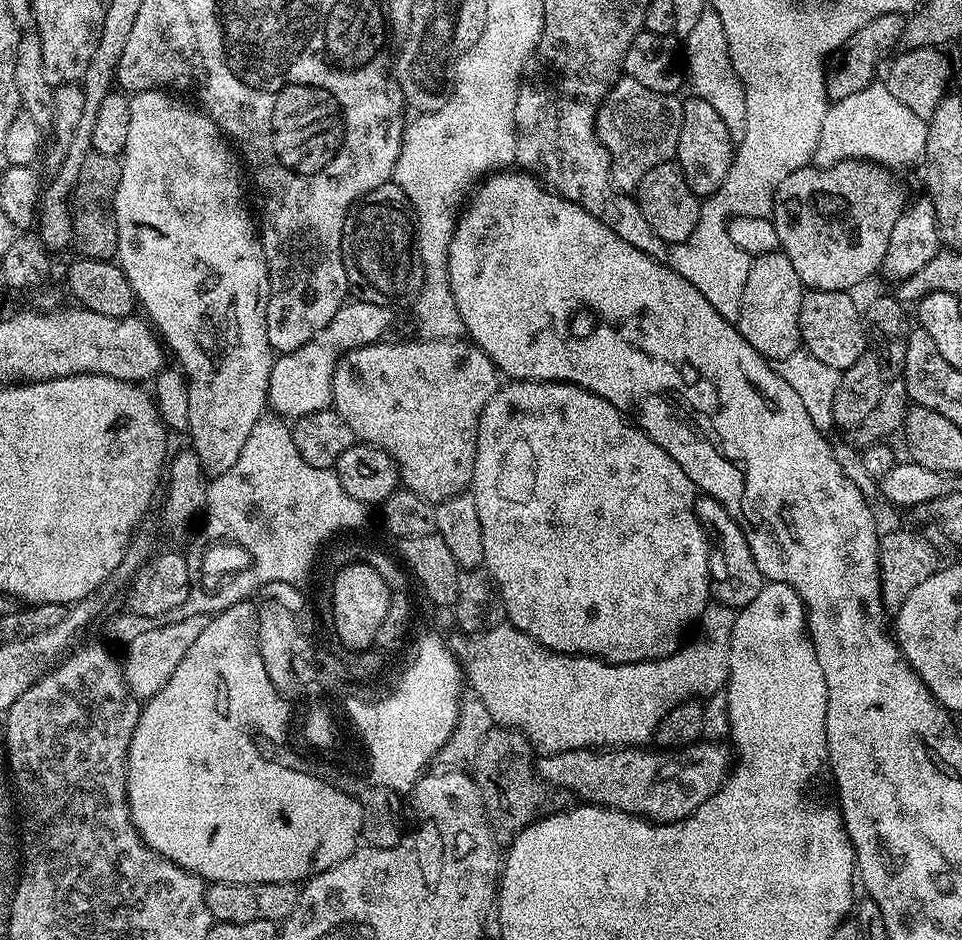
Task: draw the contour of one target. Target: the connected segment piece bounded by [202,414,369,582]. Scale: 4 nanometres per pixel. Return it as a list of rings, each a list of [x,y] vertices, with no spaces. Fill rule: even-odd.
[[[276,414],[261,416],[254,430],[250,430],[250,438],[246,438],[238,462],[234,462],[226,474],[211,477],[207,486],[202,513],[205,538],[236,545],[245,553],[248,551],[247,559],[252,566],[259,568],[261,574],[271,574],[273,579],[281,582],[294,582],[305,574],[305,568],[314,568],[316,551],[323,540],[330,539],[343,528],[360,528],[368,520],[369,509],[342,490],[342,482],[338,482],[333,469],[310,466],[310,462],[298,454],[291,427]]]

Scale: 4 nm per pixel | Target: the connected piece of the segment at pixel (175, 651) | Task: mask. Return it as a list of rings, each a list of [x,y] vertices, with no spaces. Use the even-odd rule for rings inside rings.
[[[207,615],[195,616],[194,618],[182,618],[182,622],[170,622],[166,626],[158,626],[158,630],[145,630],[145,632],[134,638],[122,652],[122,667],[124,669],[124,681],[128,687],[128,693],[138,701],[147,702],[166,686],[170,674],[178,670],[178,662],[186,658],[186,650],[194,646],[198,634],[208,624]]]

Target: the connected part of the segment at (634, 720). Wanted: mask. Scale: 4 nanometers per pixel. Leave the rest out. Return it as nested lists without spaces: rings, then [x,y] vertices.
[[[715,602],[709,603],[708,607],[704,609],[703,614],[700,616],[700,619],[698,621],[698,627],[695,629],[694,635],[689,639],[687,642],[680,645],[679,648],[676,649],[676,651],[670,653],[666,658],[662,658],[661,660],[647,660],[646,662],[638,662],[637,664],[605,664],[603,660],[597,660],[595,656],[577,656],[575,654],[569,654],[566,652],[556,652],[552,648],[547,648],[546,646],[542,646],[537,642],[537,640],[532,637],[526,635],[522,630],[518,630],[514,625],[502,622],[498,626],[494,626],[490,629],[489,632],[478,632],[475,634],[456,634],[456,637],[451,637],[450,640],[450,647],[452,650],[453,656],[456,657],[463,675],[466,677],[467,683],[468,680],[470,683],[472,683],[471,691],[475,693],[475,695],[480,697],[480,700],[482,703],[485,704],[486,709],[489,710],[490,714],[492,715],[493,721],[499,727],[502,728],[517,728],[517,730],[520,731],[521,734],[524,735],[525,738],[527,738],[528,743],[535,746],[541,753],[544,754],[551,754],[554,752],[573,752],[574,750],[578,750],[579,748],[591,748],[593,750],[604,750],[604,749],[613,749],[613,748],[630,748],[633,746],[644,746],[649,743],[655,737],[656,735],[656,727],[658,726],[658,722],[660,719],[670,711],[671,708],[674,706],[678,706],[681,704],[683,700],[690,700],[693,698],[707,698],[710,696],[713,696],[715,692],[721,691],[727,685],[728,682],[728,647],[730,646],[730,642],[732,641],[732,631],[734,630],[734,622],[736,621],[736,612],[733,611],[733,609],[728,608],[725,604],[718,604]]]

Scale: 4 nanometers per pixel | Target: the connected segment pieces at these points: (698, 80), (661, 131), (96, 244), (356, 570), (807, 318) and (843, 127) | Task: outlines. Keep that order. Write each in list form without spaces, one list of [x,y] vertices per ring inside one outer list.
[[[711,6],[699,15],[694,30],[690,32],[682,44],[682,60],[686,65],[686,84],[695,96],[710,102],[715,112],[726,122],[726,130],[730,130],[733,141],[744,139],[746,130],[746,94],[744,84],[730,62],[730,50],[726,46],[726,30],[722,30],[722,18]]]
[[[621,75],[614,87],[604,96],[596,112],[596,137],[608,152],[612,180],[622,192],[635,193],[654,166],[669,163],[675,157],[678,134],[682,130],[684,100],[676,94],[658,94],[646,90],[634,78]]]
[[[91,151],[78,170],[78,182],[72,187],[72,244],[81,257],[89,260],[112,260],[118,250],[116,215],[112,207],[122,178],[121,161],[110,154]]]
[[[348,564],[331,577],[332,624],[336,627],[336,636],[348,648],[369,648],[375,642],[375,634],[384,616],[385,606],[391,600],[388,584],[384,581],[385,573],[364,564]]]
[[[809,291],[800,311],[800,339],[803,347],[826,366],[843,373],[866,351],[866,333],[861,309],[851,300],[848,292]]]
[[[875,80],[864,90],[829,105],[814,152],[813,165],[829,168],[839,161],[863,159],[899,172],[902,168],[919,165],[923,161],[928,134],[927,121],[895,98],[887,83]]]

